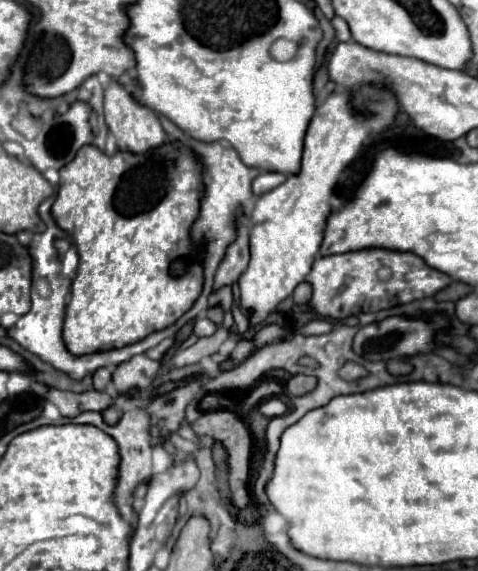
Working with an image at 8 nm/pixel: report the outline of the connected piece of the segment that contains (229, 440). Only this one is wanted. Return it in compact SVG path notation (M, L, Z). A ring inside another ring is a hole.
M227 409L203 413L193 423L195 433L205 433L217 441L221 441L227 449L227 465L229 465L229 491L231 499L249 499L245 489L249 475L249 453L251 453L251 435L245 423Z

